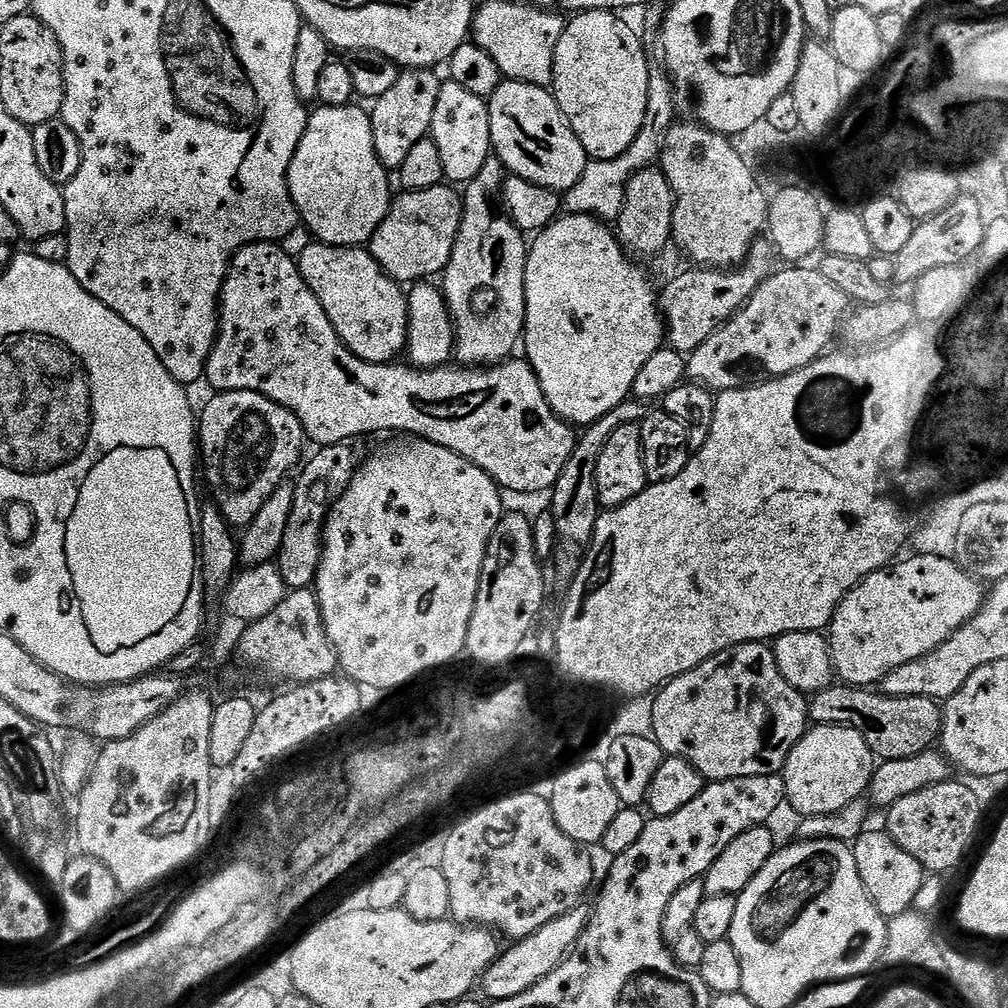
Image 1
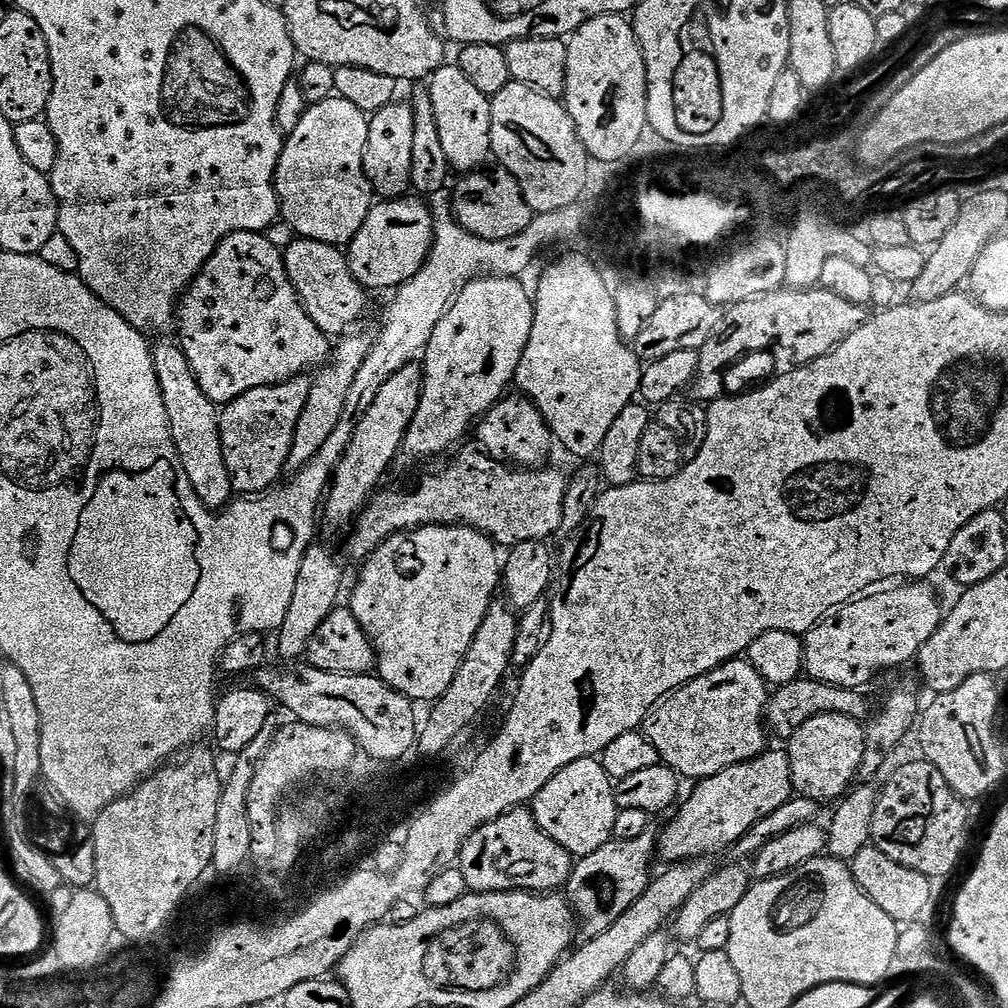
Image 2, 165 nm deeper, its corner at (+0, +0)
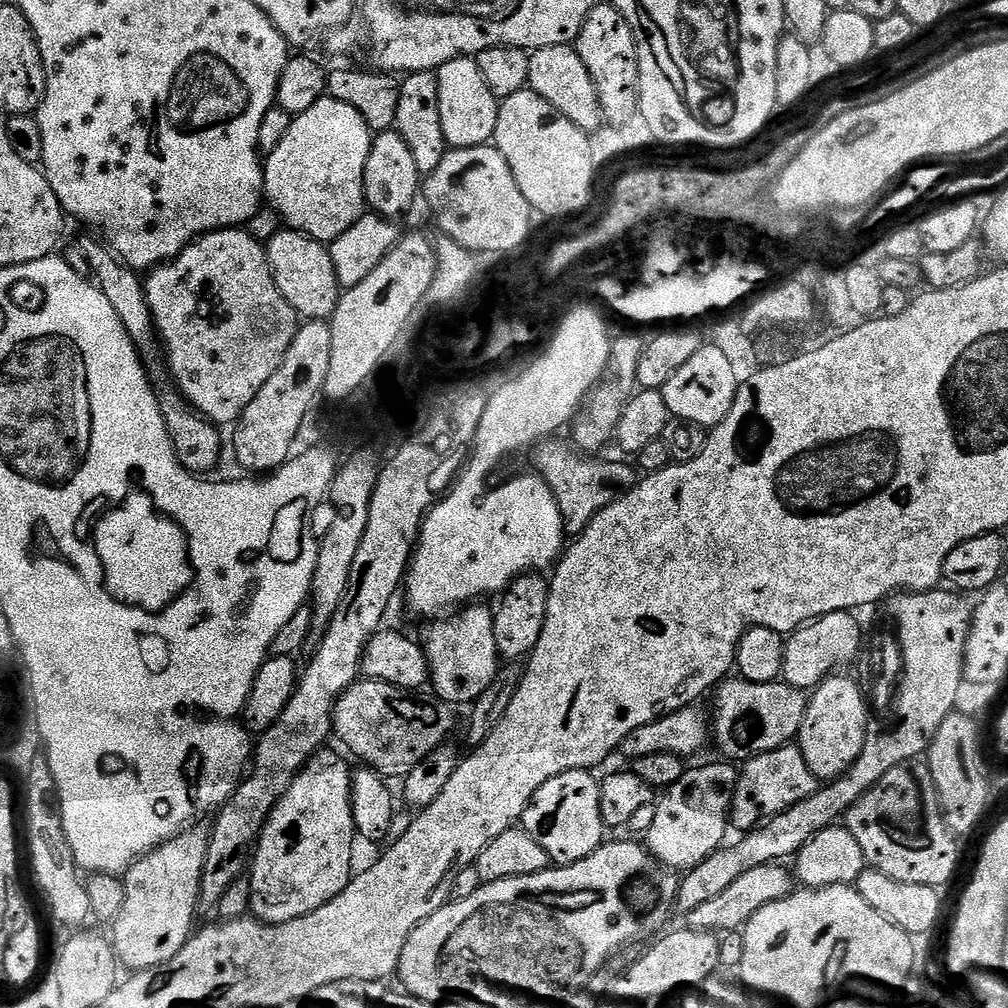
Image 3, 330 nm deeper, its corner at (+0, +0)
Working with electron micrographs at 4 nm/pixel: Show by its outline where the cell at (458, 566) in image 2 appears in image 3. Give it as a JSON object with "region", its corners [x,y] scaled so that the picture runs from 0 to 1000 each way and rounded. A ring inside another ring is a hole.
{"region":[[[469,597],[457,602],[451,609],[426,618],[429,620],[421,627],[419,642],[425,654],[427,679],[433,682],[432,689],[443,698],[467,700],[497,663],[498,652],[490,637],[490,607],[480,599]]]}

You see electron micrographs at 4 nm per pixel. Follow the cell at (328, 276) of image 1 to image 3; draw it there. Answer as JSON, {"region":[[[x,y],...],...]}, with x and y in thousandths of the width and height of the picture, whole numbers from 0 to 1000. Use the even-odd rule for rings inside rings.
{"region":[[[279,228],[264,239],[266,251],[266,266],[270,269],[272,280],[288,300],[295,314],[303,318],[324,318],[331,312],[339,293],[335,276],[331,272],[331,262],[325,251],[325,246],[318,239],[302,233],[301,230]]]}

